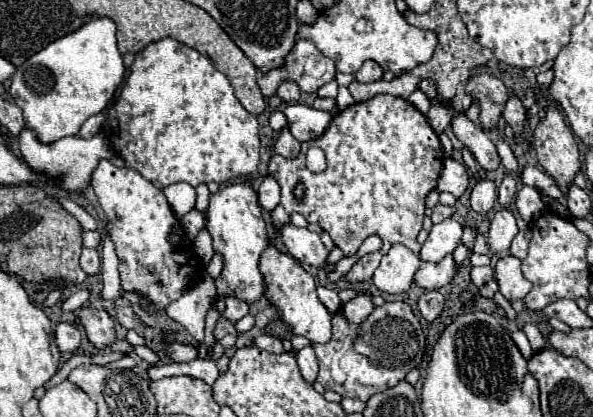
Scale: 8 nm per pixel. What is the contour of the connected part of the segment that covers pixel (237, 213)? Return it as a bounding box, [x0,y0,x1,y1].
[181,183,267,303]

